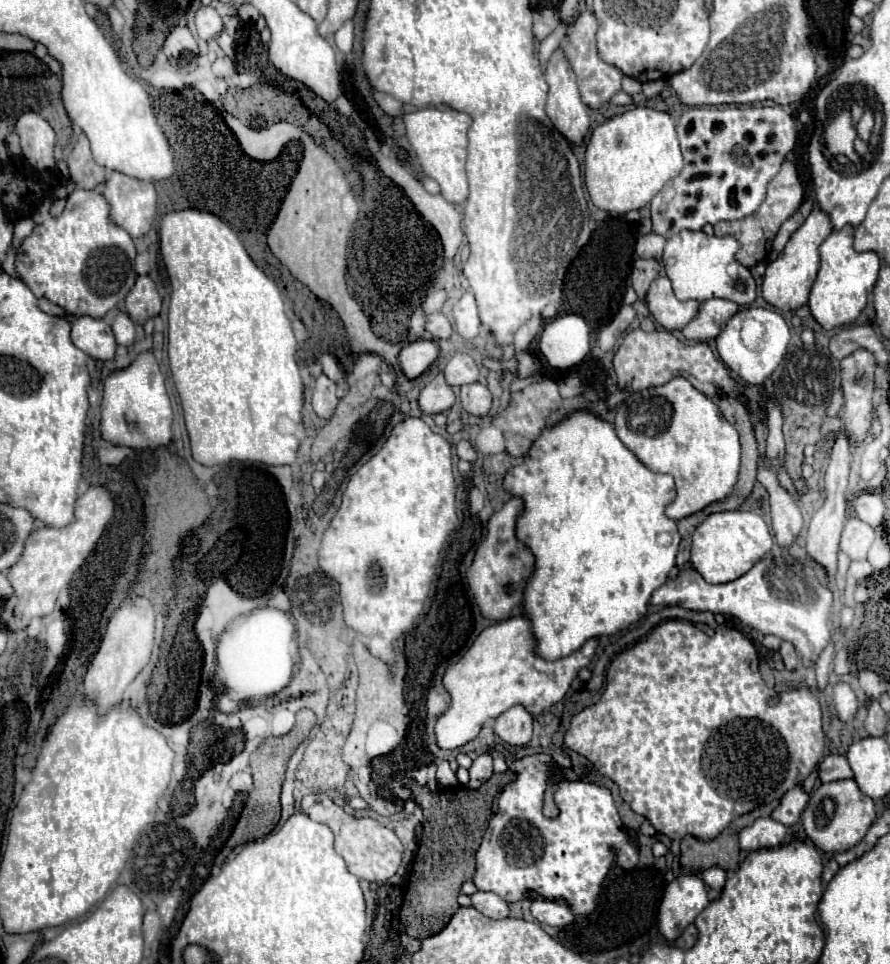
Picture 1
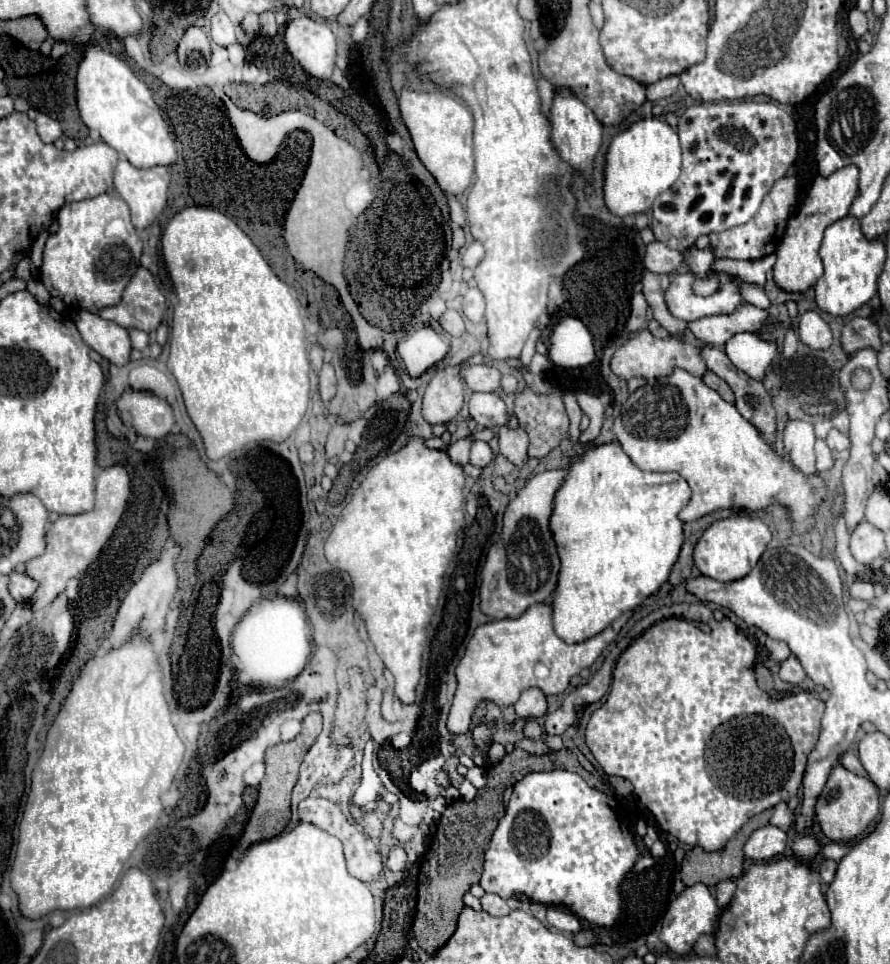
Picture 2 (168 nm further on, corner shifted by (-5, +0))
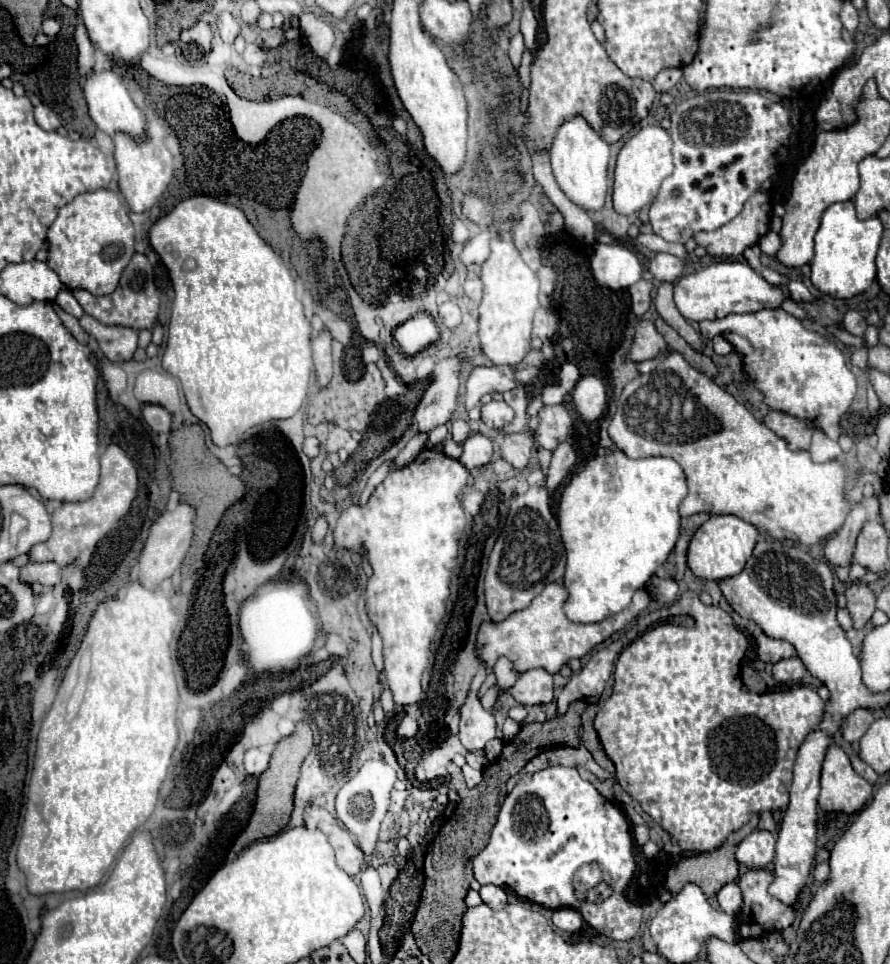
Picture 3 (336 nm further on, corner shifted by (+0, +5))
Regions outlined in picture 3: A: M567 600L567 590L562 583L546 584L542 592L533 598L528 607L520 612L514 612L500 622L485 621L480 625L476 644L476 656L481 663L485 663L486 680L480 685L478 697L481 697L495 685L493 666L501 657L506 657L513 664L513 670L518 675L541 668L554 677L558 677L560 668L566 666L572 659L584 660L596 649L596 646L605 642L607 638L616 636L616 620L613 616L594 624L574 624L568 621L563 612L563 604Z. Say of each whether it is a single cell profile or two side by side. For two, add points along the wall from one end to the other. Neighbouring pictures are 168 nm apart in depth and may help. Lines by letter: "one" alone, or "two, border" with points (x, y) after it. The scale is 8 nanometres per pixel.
A: one

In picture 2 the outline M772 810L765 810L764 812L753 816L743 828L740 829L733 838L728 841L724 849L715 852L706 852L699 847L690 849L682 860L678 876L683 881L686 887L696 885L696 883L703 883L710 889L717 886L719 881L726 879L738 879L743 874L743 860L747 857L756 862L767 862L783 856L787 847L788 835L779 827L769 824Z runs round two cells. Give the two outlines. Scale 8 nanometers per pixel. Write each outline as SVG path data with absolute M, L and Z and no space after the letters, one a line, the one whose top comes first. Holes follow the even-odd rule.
M765 810L764 812L757 814L757 816L753 816L751 820L743 825L743 828L728 841L728 844L726 844L724 849L720 849L715 852L706 852L699 847L690 849L690 851L686 853L685 858L682 860L683 863L681 864L678 872L678 876L681 881L683 881L683 884L686 885L686 887L689 887L691 885L696 885L696 883L703 883L703 885L707 885L710 889L713 889L717 886L719 881L724 881L726 879L738 879L738 877L744 872L743 860L746 858L744 857L745 842L748 841L749 836L752 835L754 831L769 824L771 815L772 810Z
M764 825L754 831L745 842L744 857L756 862L767 862L783 856L787 847L787 836L779 827Z

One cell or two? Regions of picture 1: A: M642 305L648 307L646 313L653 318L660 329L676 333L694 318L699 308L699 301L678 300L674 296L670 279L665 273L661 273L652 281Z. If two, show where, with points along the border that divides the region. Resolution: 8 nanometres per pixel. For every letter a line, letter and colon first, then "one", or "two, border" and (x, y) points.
A: one

